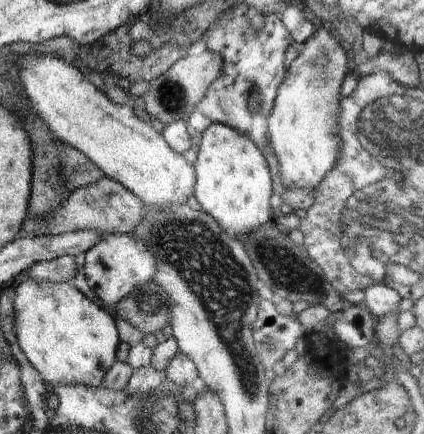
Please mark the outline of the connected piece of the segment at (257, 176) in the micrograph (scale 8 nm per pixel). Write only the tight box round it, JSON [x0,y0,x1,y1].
[194,124,275,240]

